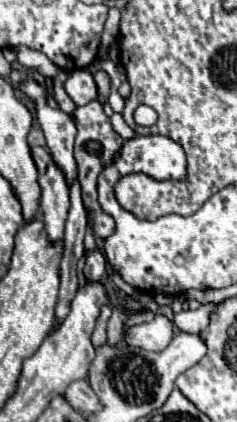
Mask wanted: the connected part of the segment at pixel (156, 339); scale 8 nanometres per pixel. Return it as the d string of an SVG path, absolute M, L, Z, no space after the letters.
M155 314L155 318L151 322L141 322L137 326L129 326L125 328L123 340L129 346L137 346L143 350L163 350L173 338L173 324L163 316L163 314Z

